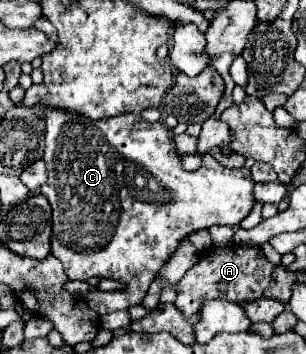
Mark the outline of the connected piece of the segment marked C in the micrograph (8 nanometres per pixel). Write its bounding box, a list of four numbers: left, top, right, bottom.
[31,105,255,315]

